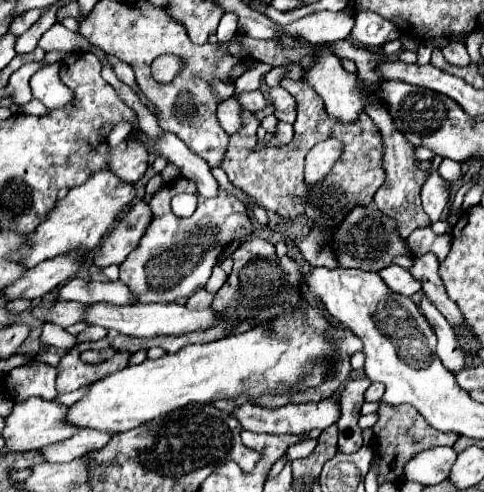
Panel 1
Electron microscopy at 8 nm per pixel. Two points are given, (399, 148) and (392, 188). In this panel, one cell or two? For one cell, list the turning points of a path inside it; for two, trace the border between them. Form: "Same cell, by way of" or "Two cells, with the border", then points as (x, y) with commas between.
Same cell, by way of (397, 189)

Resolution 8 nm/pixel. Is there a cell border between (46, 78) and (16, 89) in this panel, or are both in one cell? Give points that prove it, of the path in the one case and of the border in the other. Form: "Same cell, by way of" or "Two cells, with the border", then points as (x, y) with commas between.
Two cells, with the border (34, 98), (32, 96), (32, 91), (29, 85), (30, 78), (33, 75), (35, 75), (35, 73), (38, 73), (42, 68), (48, 67), (49, 65)

